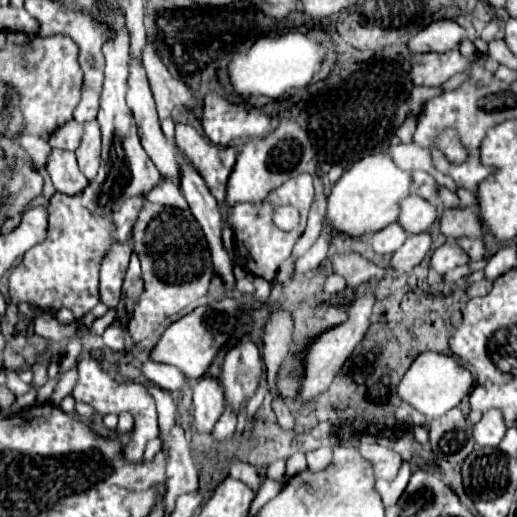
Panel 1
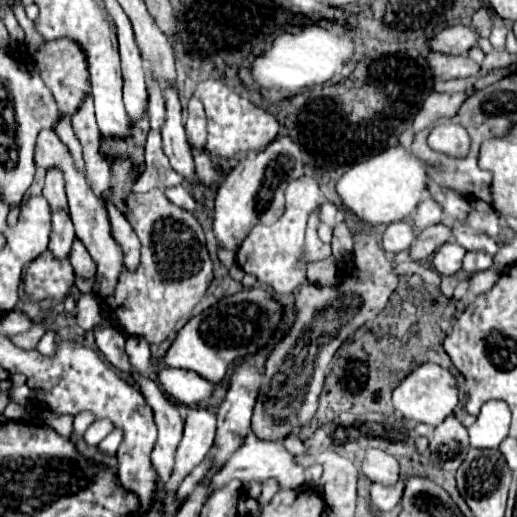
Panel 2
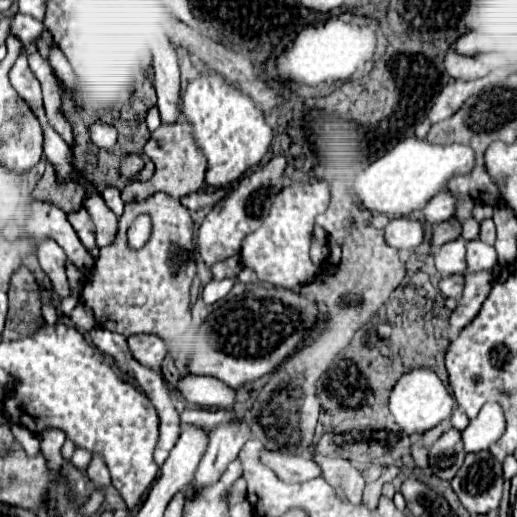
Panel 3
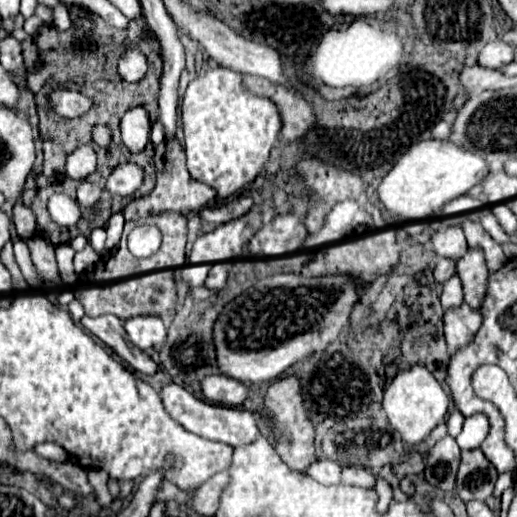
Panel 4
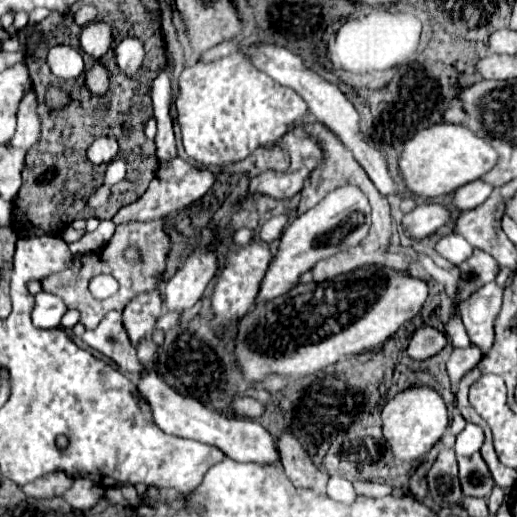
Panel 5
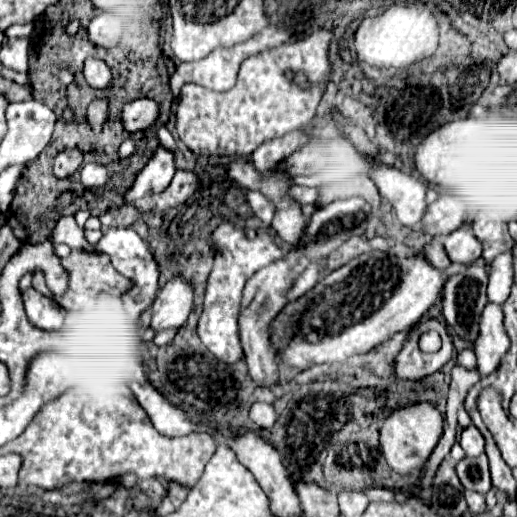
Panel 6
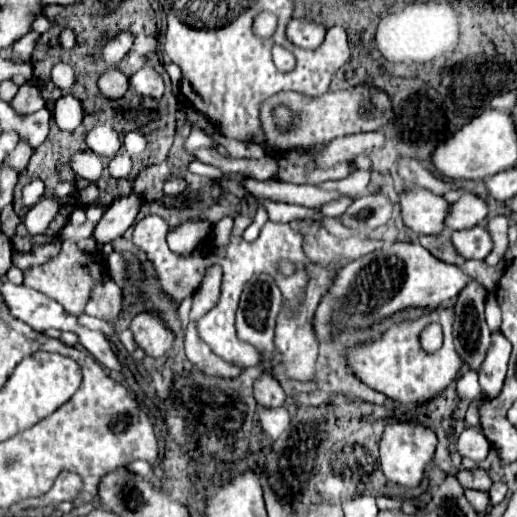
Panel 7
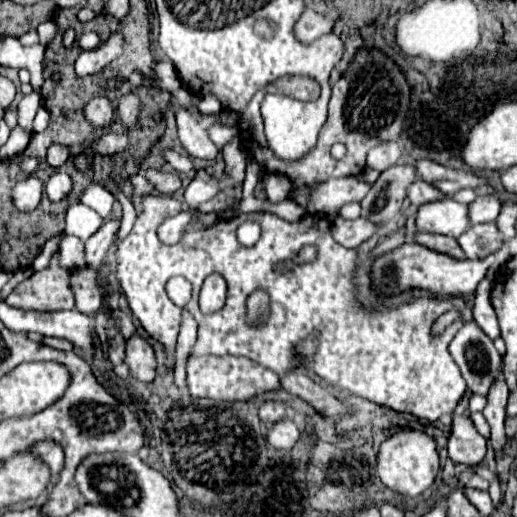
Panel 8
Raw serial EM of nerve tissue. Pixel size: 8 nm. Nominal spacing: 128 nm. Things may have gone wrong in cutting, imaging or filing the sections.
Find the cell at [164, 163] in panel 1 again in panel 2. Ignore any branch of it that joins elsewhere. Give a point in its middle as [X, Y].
[135, 88]

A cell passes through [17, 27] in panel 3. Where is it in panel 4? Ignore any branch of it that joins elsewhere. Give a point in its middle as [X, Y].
[11, 52]

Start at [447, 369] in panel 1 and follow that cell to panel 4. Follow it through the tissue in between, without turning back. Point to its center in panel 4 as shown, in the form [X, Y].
[416, 403]

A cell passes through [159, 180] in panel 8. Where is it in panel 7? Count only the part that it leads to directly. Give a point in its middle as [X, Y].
[175, 187]

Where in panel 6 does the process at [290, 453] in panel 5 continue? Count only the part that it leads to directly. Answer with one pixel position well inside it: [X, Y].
[317, 501]

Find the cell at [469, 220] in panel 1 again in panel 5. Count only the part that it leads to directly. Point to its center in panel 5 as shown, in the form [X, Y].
[478, 312]

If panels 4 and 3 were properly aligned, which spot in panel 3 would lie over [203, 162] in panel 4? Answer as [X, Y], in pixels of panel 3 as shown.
[201, 152]

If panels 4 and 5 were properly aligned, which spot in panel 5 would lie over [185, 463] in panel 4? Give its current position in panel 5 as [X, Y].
[187, 471]

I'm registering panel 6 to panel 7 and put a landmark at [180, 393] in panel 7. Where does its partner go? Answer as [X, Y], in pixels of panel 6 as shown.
[180, 393]

